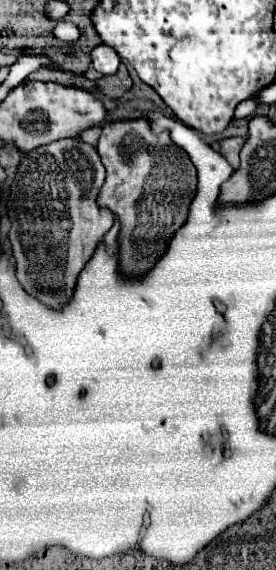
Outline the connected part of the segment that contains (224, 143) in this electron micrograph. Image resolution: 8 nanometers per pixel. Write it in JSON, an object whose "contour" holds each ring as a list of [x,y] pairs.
{"contour":[[[236,136],[236,138],[226,138],[226,140],[220,140],[220,142],[216,144],[218,152],[228,160],[228,164],[230,164],[234,170],[240,166],[238,154],[240,154],[242,146],[244,146],[244,138],[240,138],[240,136]]]}

